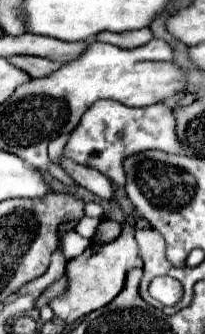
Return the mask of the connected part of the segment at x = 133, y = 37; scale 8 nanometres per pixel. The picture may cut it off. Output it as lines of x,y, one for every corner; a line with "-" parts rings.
137,29
137,31
123,31
123,33
103,31
95,39
101,43
111,43
111,45
123,47
123,49
135,49
135,47
149,43
153,39
153,33
151,33
151,29

